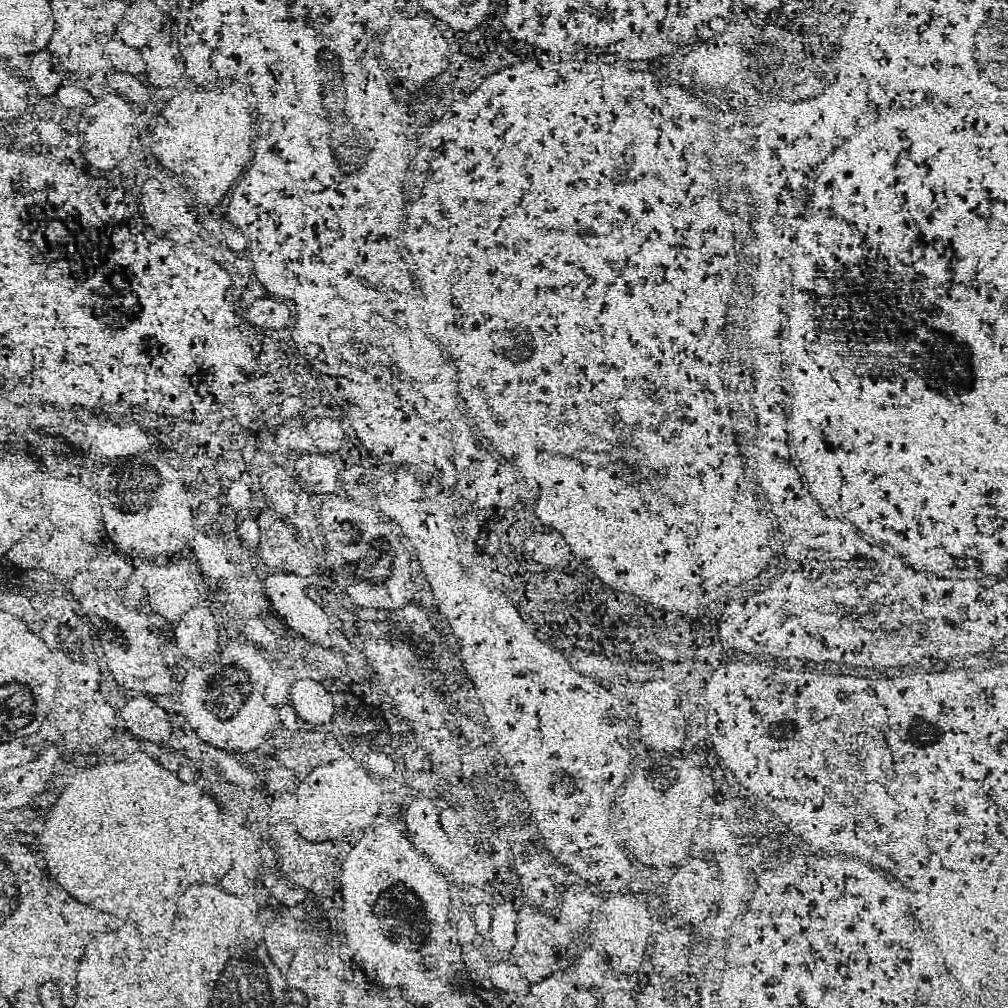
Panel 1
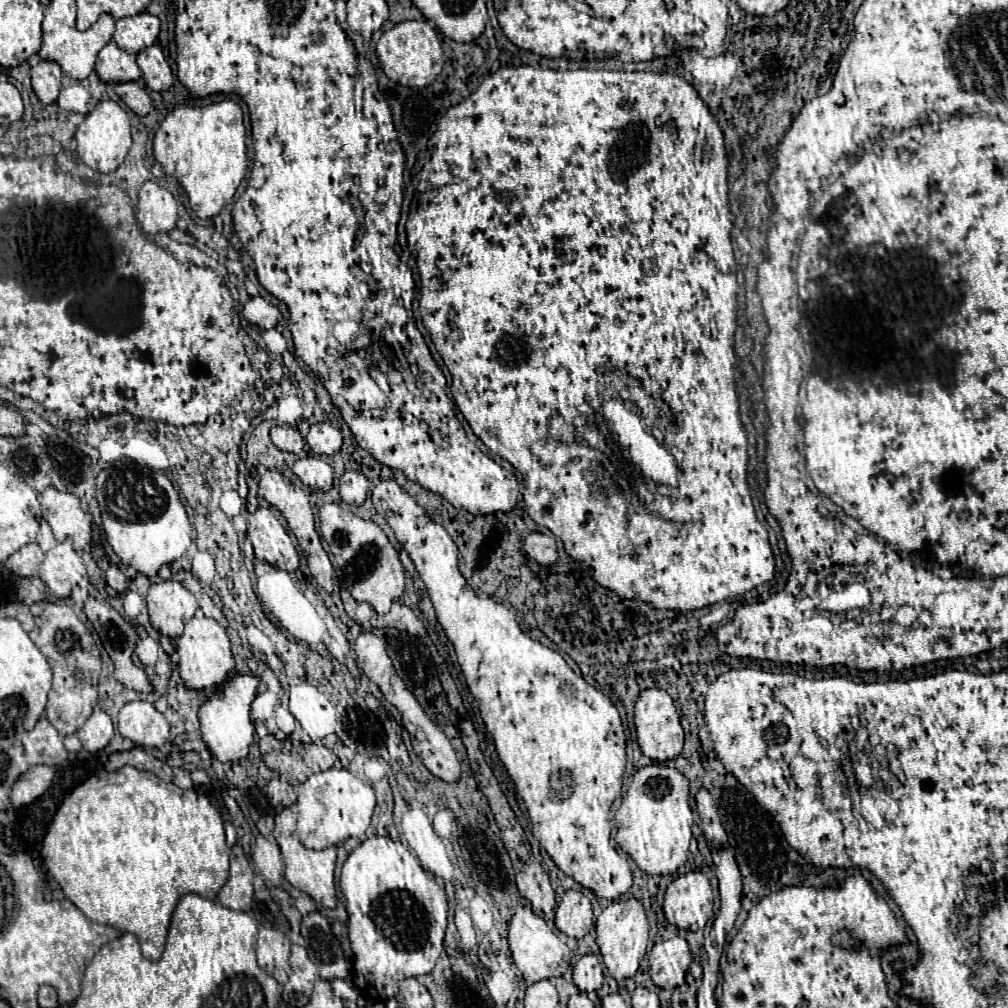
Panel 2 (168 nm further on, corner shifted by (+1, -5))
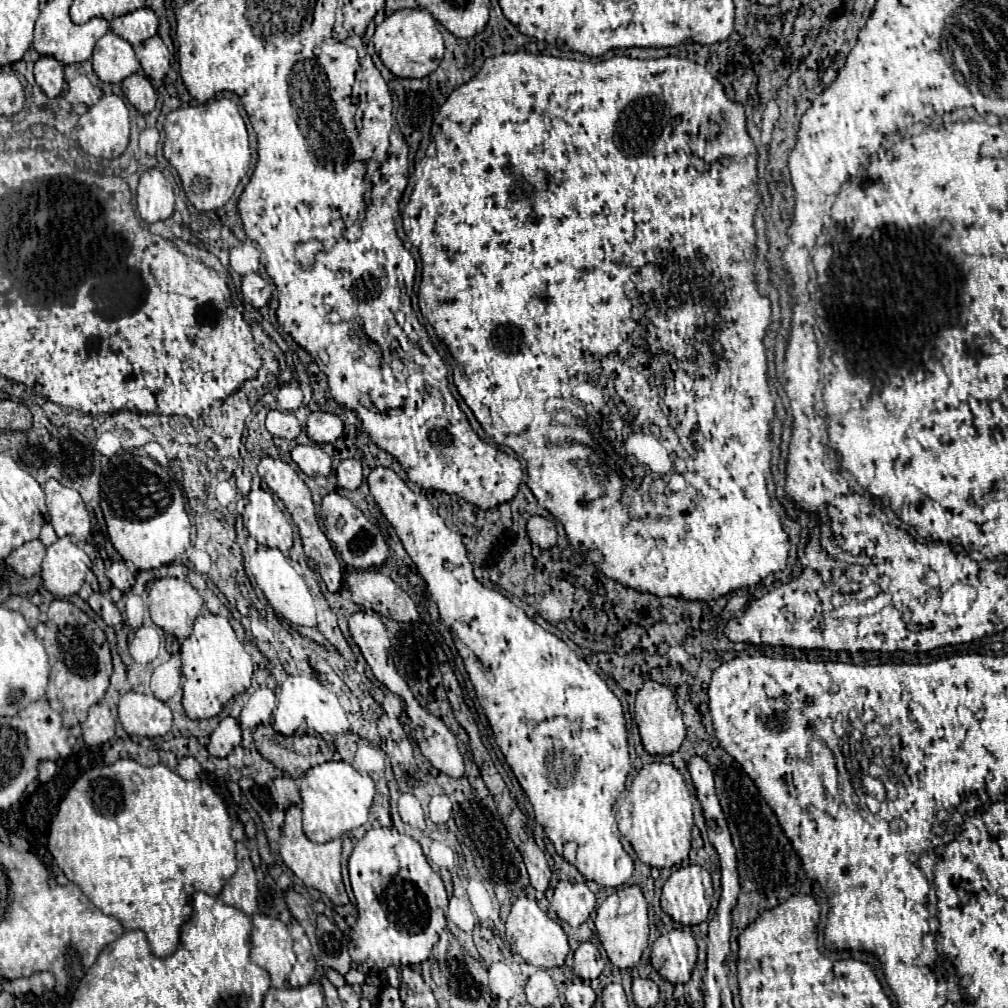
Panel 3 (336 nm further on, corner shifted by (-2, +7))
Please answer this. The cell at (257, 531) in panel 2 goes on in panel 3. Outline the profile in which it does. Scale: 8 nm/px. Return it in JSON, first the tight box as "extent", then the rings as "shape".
{"extent":[242,489,292,553],"shape":[[[252,489],[242,519],[250,537],[254,537],[260,545],[278,547],[282,553],[292,547],[292,525],[274,503],[270,491]]]}

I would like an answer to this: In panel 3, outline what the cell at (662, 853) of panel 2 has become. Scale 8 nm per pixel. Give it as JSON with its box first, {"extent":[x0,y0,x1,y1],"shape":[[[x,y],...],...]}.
{"extent":[616,763,692,867],"shape":[[[650,763],[640,769],[622,801],[616,823],[626,841],[630,841],[638,859],[650,867],[672,867],[688,859],[692,841],[692,801],[682,775],[670,763]]]}

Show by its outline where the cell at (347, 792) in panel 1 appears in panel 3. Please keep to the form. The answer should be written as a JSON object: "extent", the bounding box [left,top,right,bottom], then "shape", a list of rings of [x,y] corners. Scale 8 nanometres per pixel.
{"extent":[300,761,375,843],"shape":[[[328,761],[312,767],[300,779],[304,833],[314,843],[338,839],[344,833],[362,827],[368,821],[370,805],[375,795],[375,784],[368,773],[356,771],[350,763]]]}

